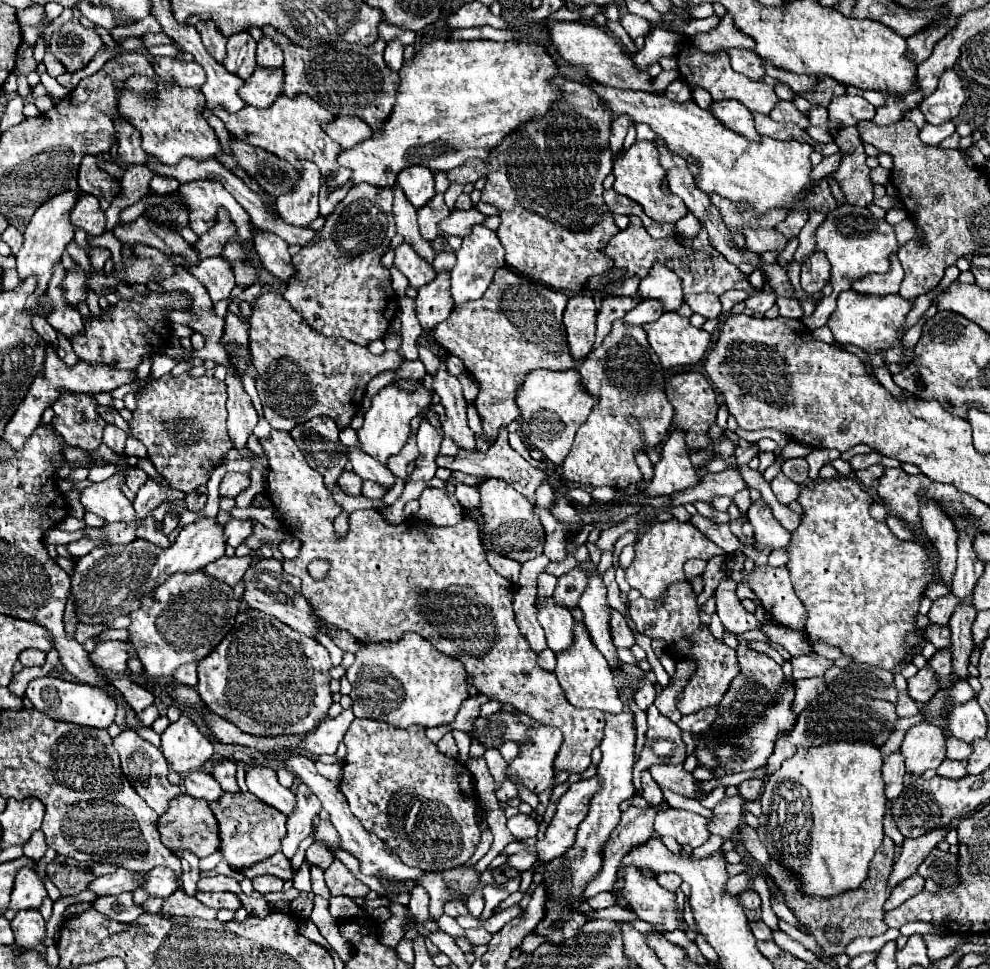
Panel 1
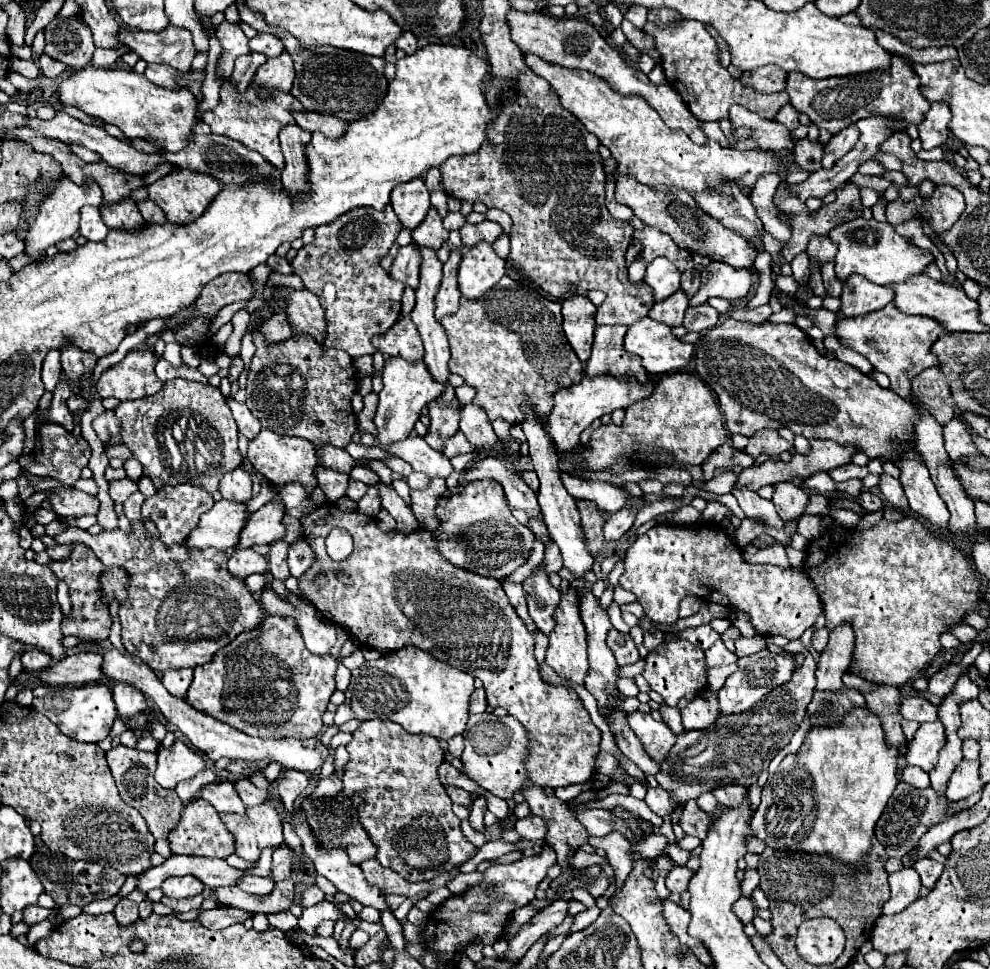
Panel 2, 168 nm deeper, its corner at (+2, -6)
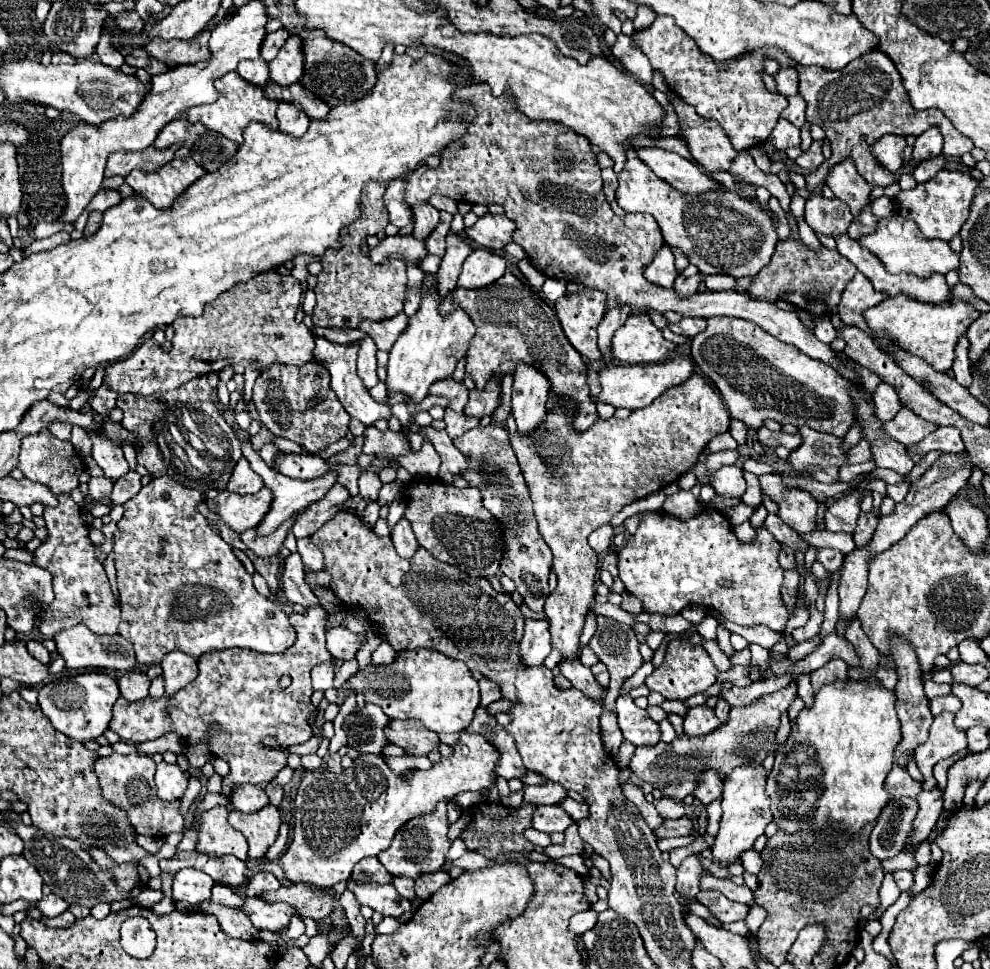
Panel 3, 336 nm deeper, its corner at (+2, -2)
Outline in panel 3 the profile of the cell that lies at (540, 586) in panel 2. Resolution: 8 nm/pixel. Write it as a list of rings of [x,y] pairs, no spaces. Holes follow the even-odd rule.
[[[500,425],[476,427],[476,429],[464,433],[462,437],[456,437],[454,445],[468,459],[468,467],[460,475],[468,481],[468,485],[480,489],[484,507],[502,525],[504,553],[500,559],[500,571],[516,583],[516,591],[524,597],[524,603],[532,611],[536,611],[536,613],[542,611],[546,597],[550,593],[548,575],[550,575],[552,553],[548,551],[548,545],[544,543],[544,539],[540,539],[540,533],[536,527],[536,517],[532,511],[530,493],[528,493],[526,481],[522,477],[520,465],[516,461],[516,455],[510,447],[508,431]]]

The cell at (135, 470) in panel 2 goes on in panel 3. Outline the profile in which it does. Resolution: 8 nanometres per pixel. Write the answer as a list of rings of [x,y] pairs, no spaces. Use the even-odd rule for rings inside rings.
[[[130,471],[124,479],[118,479],[112,487],[112,493],[110,493],[110,501],[112,505],[122,505],[128,497],[134,497],[140,489],[140,473],[136,471]]]

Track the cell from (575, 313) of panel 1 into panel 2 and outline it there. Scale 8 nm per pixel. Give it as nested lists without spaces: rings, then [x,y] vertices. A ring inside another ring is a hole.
[[[574,295],[562,301],[564,333],[582,363],[586,363],[590,357],[590,347],[596,329],[594,315],[596,315],[596,307],[586,295]]]

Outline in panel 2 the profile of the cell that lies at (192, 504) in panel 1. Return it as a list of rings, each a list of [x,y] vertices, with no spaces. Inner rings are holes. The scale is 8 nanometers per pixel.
[[[164,487],[142,505],[142,519],[152,519],[160,537],[152,537],[144,521],[132,523],[130,535],[120,529],[90,535],[78,527],[68,527],[68,531],[56,535],[58,543],[84,543],[106,567],[122,567],[130,573],[128,601],[120,607],[122,643],[132,657],[142,659],[156,673],[208,663],[238,633],[256,629],[266,617],[254,595],[246,591],[244,581],[228,573],[226,553],[206,549],[188,555],[184,551],[184,537],[212,505],[212,495],[200,487]]]

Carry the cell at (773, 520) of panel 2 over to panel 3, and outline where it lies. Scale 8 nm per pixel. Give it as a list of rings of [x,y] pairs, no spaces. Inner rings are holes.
[[[720,467],[710,475],[710,485],[714,487],[718,497],[742,497],[746,491],[746,481],[742,475],[742,469],[732,467]]]

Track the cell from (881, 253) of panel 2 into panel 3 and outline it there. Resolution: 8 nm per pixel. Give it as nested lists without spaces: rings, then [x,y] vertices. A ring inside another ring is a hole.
[[[900,215],[880,219],[876,233],[872,233],[864,239],[858,239],[858,241],[866,249],[870,249],[874,255],[878,255],[882,259],[884,267],[892,273],[908,271],[908,273],[916,273],[916,275],[932,275],[932,273],[946,275],[948,271],[958,269],[958,265],[960,265],[960,253],[954,253],[946,241],[924,237],[912,219],[904,219]]]

